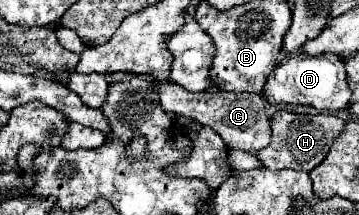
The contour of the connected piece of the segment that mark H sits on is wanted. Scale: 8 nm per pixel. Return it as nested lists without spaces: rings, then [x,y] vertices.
[[[277,110],[271,120],[271,144],[255,150],[257,160],[265,168],[279,170],[279,168],[291,168],[291,170],[313,170],[313,166],[321,164],[325,154],[329,152],[329,146],[333,144],[333,138],[343,130],[343,120],[333,114],[295,114],[287,110]]]

